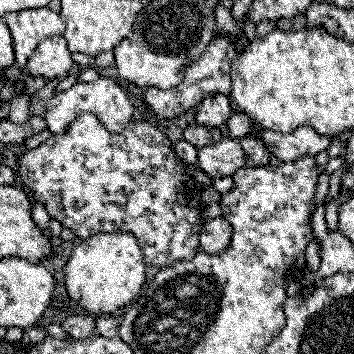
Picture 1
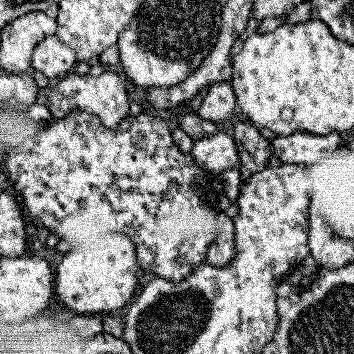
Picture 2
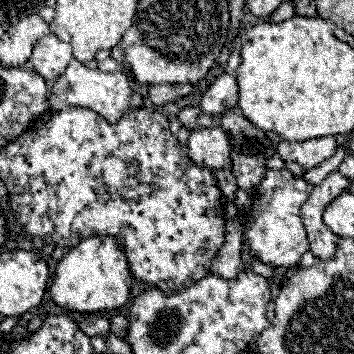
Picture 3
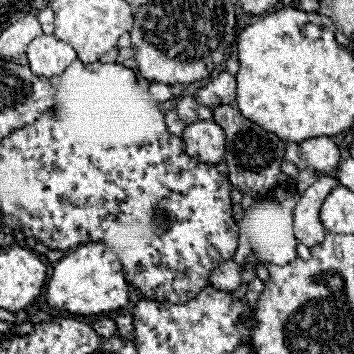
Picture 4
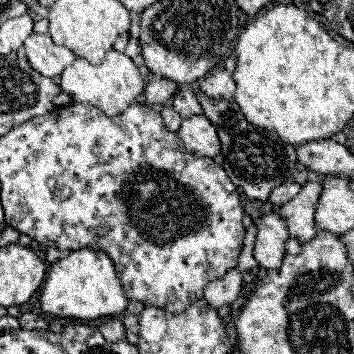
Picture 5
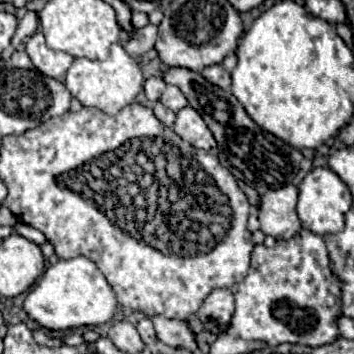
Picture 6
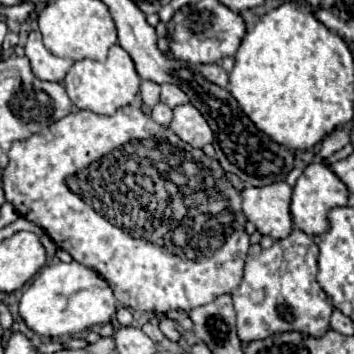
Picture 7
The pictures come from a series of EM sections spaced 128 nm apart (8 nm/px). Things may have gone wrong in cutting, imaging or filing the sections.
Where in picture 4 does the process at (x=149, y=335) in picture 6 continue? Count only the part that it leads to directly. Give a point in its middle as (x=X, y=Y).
(x=125, y=323)

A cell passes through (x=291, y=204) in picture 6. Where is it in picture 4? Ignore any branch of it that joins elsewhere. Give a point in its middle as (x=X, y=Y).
(x=307, y=228)

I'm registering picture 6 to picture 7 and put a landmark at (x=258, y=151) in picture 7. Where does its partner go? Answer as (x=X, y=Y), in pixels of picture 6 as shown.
(x=258, y=151)

